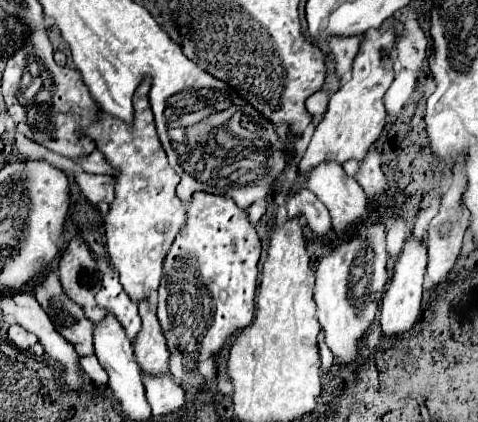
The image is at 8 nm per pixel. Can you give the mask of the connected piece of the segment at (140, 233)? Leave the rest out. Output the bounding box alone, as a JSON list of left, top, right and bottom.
[87,81,185,303]

